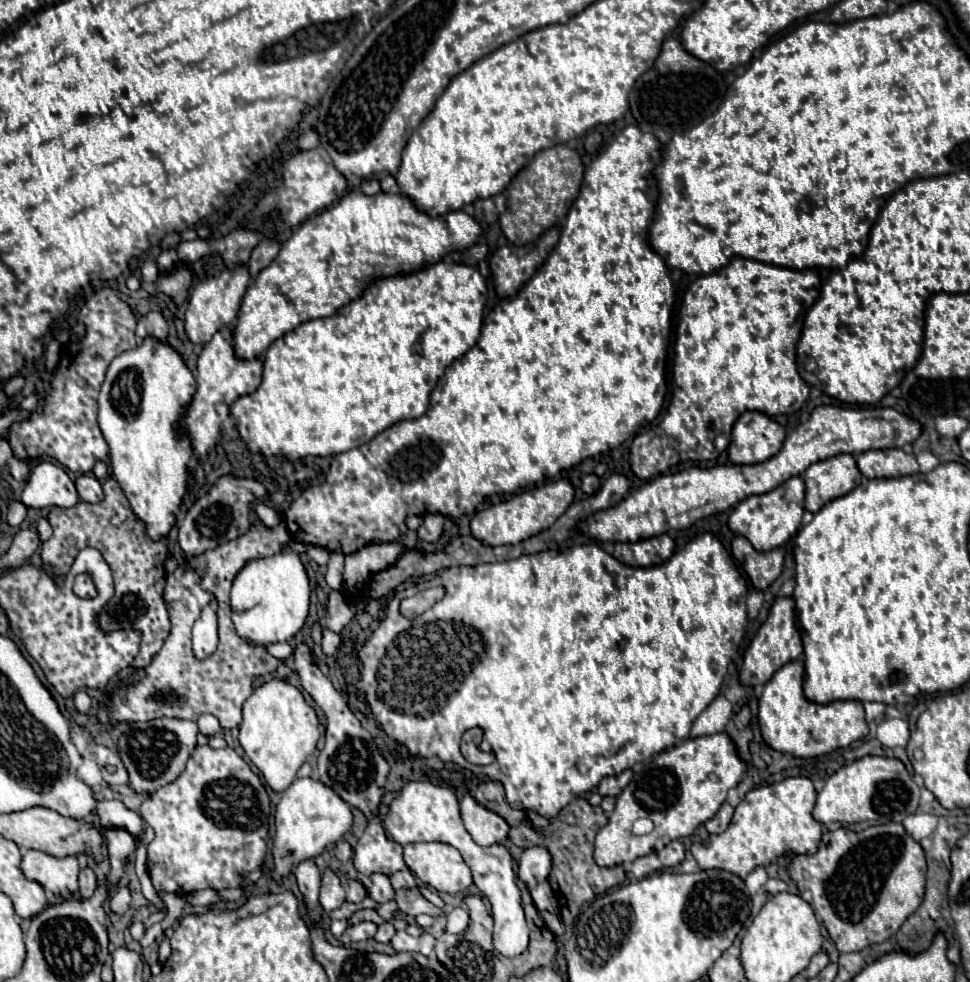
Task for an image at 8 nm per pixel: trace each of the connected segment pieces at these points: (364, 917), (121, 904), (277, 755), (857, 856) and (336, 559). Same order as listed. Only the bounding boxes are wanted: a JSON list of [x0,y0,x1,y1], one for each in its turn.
[[348,909,384,926],[109,886,131,916],[239,680,319,792],[789,822,927,954],[325,552,343,590]]

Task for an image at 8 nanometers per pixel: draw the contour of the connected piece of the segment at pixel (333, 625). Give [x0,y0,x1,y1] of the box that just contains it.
[323,592,353,634]

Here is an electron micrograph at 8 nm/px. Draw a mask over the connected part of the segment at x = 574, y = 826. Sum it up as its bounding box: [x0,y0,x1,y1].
[471,780,625,924]

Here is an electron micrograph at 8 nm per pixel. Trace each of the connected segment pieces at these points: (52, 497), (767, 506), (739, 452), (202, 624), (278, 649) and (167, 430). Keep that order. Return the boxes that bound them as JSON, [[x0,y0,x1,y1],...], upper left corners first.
[[21,462,79,510],[729,476,805,552],[729,412,785,464],[193,599,218,660],[267,642,293,660],[99,340,195,538]]

